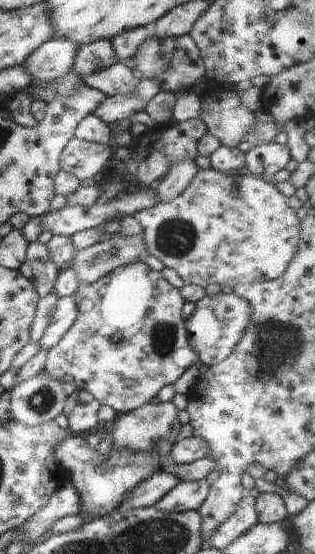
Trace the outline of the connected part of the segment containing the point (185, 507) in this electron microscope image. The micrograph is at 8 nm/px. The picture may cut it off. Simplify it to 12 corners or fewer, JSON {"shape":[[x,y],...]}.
{"shape":[[206,479],[180,481],[153,507],[197,511],[208,496]]}

